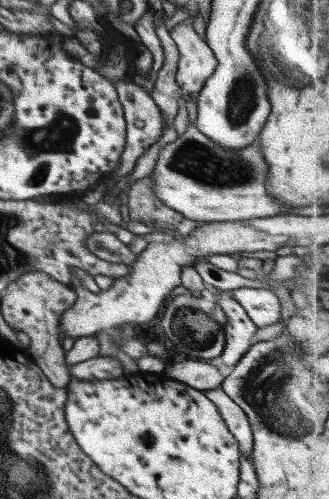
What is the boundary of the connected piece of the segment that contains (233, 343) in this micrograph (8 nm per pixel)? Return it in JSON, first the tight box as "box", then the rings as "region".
{"box":[213,290,256,367],"region":[[[220,290],[213,300],[223,309],[227,317],[222,324],[225,342],[219,358],[221,358],[221,364],[233,367],[250,347],[249,340],[255,334],[256,326],[241,305],[231,298],[229,291]]]}

